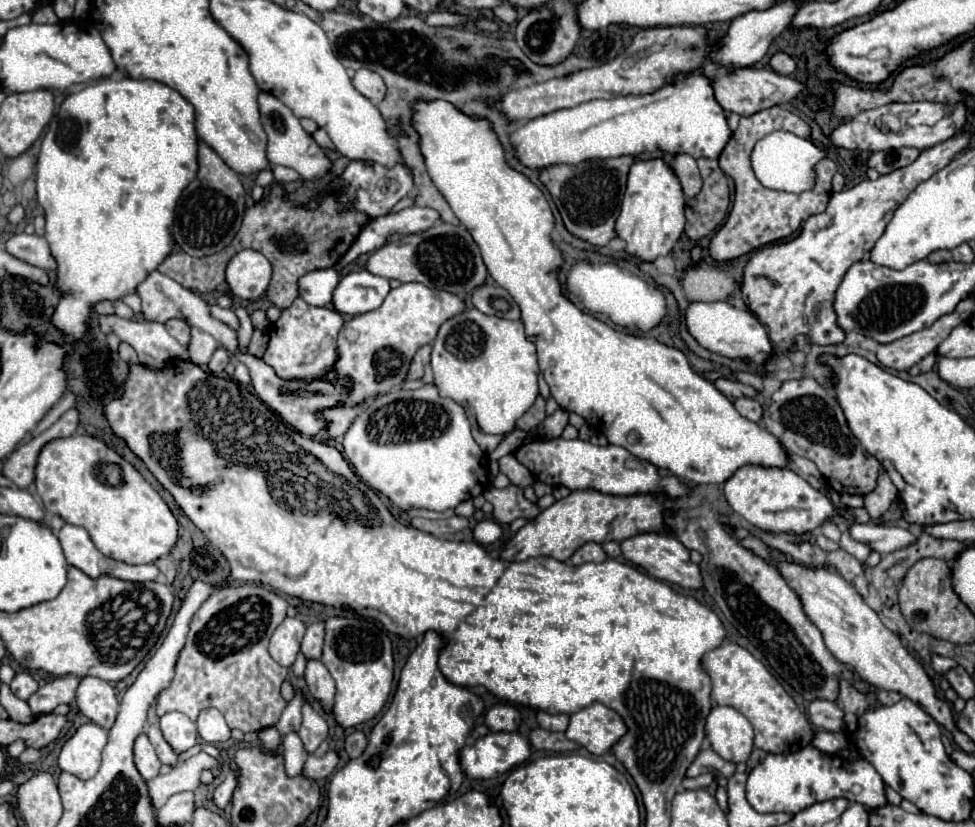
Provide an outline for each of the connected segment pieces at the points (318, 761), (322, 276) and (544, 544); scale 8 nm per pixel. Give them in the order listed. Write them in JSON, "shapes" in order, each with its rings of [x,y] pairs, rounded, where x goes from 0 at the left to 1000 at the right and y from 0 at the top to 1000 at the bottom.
{"shapes":[[[[336,909],[334,914],[330,917],[324,917],[324,914],[316,914],[314,924],[312,924],[312,931],[310,931],[310,938],[318,941],[318,943],[330,943],[330,941],[336,941],[343,929],[347,924],[347,912],[345,909]]],[[[322,326],[308,339],[308,358],[320,370],[336,370],[341,365],[341,356],[349,341],[349,331],[345,326]]],[[[589,593],[585,600],[570,605],[564,614],[556,617],[548,629],[542,629],[517,660],[513,675],[519,680],[535,680],[542,675],[558,672],[581,680],[595,660],[601,655],[638,655],[656,643],[677,643],[685,641],[681,636],[681,617],[691,614],[689,605],[675,607],[669,597],[652,597],[652,600],[624,600],[611,593]]]]}

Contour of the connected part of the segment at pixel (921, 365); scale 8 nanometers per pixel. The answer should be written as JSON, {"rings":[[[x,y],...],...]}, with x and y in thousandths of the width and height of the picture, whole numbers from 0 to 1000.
{"rings":[[[954,426],[952,430],[948,430],[942,440],[937,440],[935,445],[933,445],[933,452],[944,452],[944,450],[954,450],[956,445],[958,445],[958,440],[960,440],[960,426]]]}

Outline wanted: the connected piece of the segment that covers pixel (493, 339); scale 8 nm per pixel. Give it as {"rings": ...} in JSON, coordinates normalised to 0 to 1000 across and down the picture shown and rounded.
{"rings":[[[488,372],[476,375],[468,385],[462,385],[453,392],[447,414],[443,418],[443,447],[445,464],[451,472],[451,479],[464,481],[472,491],[486,496],[492,522],[496,525],[523,525],[529,515],[529,508],[548,489],[552,479],[552,433],[550,418],[537,404],[533,387],[519,387],[509,382],[498,382]]]}

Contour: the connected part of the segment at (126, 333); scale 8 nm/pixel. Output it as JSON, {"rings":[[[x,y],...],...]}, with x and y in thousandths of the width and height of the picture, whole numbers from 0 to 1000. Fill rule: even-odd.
{"rings":[[[103,382],[103,397],[107,404],[119,404],[125,414],[133,416],[144,440],[154,447],[166,447],[172,435],[195,435],[193,423],[172,404],[168,392]]]}

